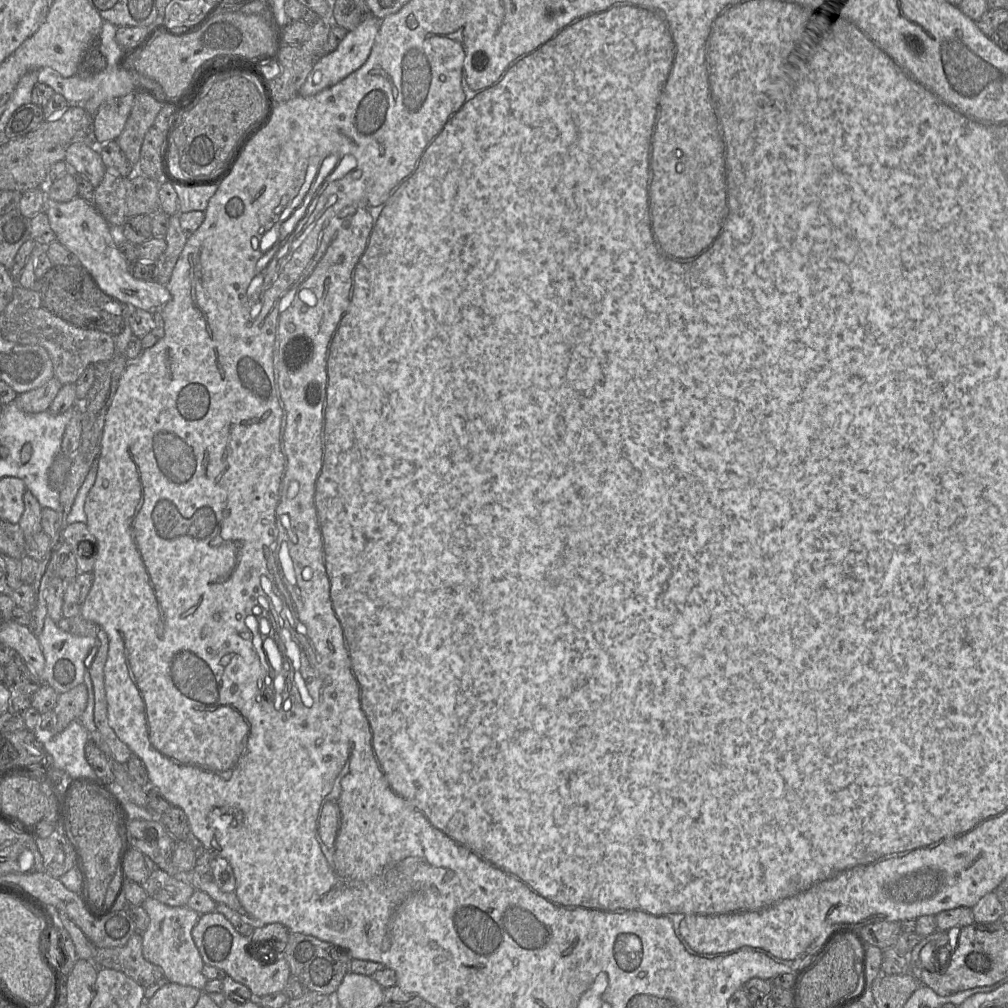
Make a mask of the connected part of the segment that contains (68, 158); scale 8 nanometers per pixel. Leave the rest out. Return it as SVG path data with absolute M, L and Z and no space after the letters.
M84 142L71 144L67 148L64 161L73 173L86 176L94 188L101 183L106 173L98 150L93 150Z

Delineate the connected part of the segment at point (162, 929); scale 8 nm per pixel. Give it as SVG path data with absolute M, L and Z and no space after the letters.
M149 896L142 907L149 916L149 926L142 933L144 958L160 967L168 982L204 991L208 981L202 973L205 964L192 937L192 930L197 924L200 914L187 906L168 906Z

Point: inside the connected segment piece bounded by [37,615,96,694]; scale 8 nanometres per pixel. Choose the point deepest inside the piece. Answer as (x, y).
(64, 653)

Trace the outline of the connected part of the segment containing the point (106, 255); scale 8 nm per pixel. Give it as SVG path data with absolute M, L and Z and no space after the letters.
M79 196L68 202L45 201L44 210L53 230L56 241L72 252L92 276L98 287L107 295L131 306L149 312L158 311L171 300L171 294L165 285L157 281L143 281L134 278L129 272L129 263L121 255L115 244L110 225L96 209Z

